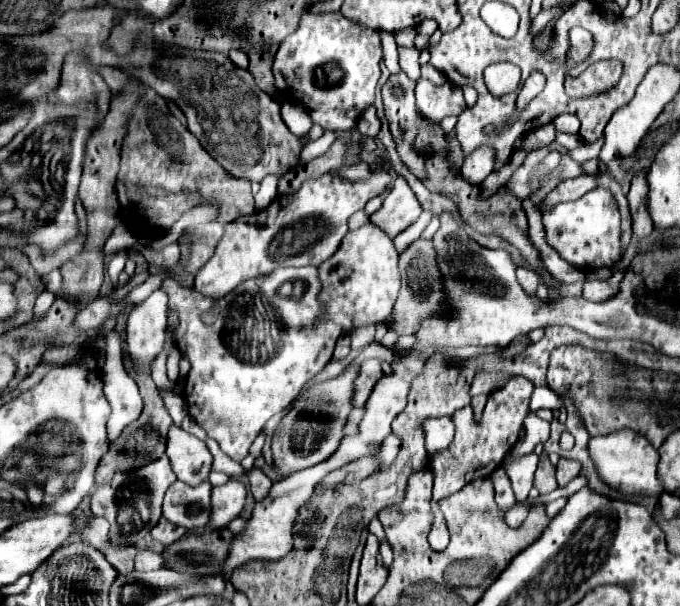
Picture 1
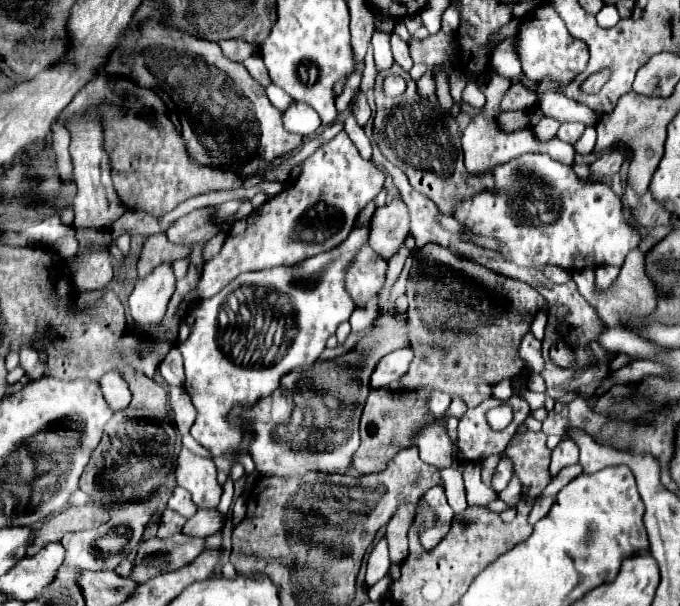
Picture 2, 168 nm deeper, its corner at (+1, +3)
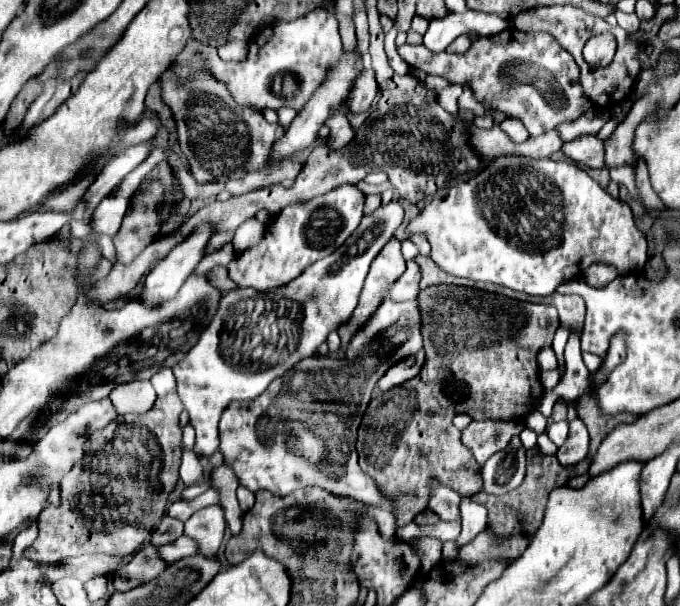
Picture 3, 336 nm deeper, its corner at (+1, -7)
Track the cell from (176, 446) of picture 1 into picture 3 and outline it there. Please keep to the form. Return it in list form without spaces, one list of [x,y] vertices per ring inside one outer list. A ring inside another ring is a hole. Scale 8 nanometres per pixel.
[[[218,504],[192,514],[192,518],[184,522],[184,534],[196,542],[198,552],[206,558],[216,556],[222,544],[224,530],[226,530],[224,512]]]

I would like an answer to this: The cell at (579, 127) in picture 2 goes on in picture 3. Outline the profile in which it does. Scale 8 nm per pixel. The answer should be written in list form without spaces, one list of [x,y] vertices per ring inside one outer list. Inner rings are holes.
[[[580,136],[572,142],[566,142],[562,152],[582,166],[604,168],[604,142],[598,136]]]

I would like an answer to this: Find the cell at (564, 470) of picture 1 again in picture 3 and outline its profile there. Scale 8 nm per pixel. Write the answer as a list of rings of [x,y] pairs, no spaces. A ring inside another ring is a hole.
[[[574,418],[570,422],[570,432],[568,432],[566,442],[556,452],[560,464],[574,466],[574,464],[582,462],[588,456],[588,444],[590,444],[590,436],[588,436],[584,422],[580,418]]]

